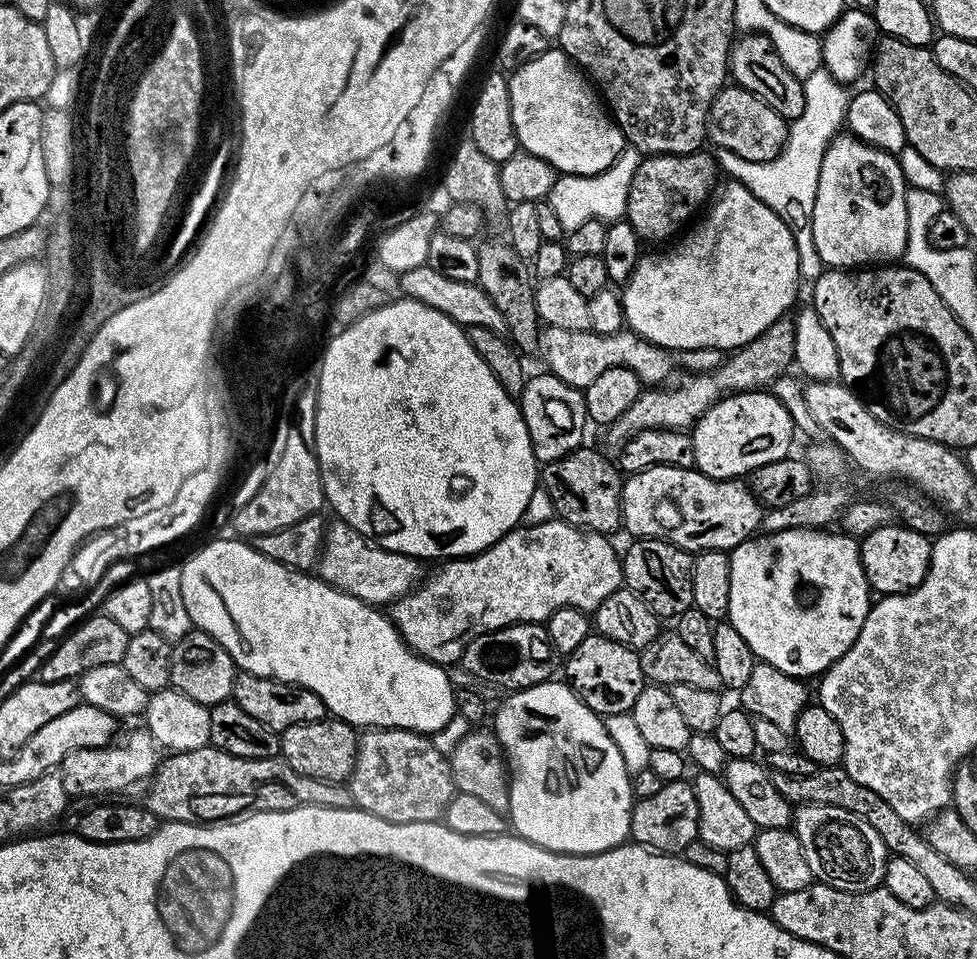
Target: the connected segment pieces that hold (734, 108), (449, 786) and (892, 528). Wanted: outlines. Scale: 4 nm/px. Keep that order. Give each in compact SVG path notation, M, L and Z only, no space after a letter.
M725 86L720 89L708 111L707 139L711 143L713 140L717 149L738 158L746 158L750 162L770 162L788 141L788 125L789 121L783 120L754 94L739 86Z
M372 728L355 745L356 765L351 765L352 781L348 788L352 791L351 803L362 812L369 812L382 818L388 824L427 824L439 821L448 811L448 804L452 801L457 791L455 782L452 781L452 765L431 744L427 735L419 732L405 732L403 728Z
M889 522L863 537L859 545L862 570L873 593L897 596L900 592L911 592L926 578L932 557L932 540L925 533L915 532L900 522Z

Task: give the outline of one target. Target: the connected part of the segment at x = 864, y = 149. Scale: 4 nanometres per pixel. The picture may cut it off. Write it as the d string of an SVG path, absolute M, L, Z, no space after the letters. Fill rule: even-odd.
M837 134L824 151L818 174L818 188L812 211L812 241L821 265L828 268L859 269L861 266L888 266L899 261L906 250L908 215L904 168L897 157L875 148L851 134Z

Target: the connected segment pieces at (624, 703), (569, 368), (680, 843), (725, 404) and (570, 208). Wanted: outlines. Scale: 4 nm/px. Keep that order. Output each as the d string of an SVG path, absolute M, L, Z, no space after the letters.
M590 634L582 646L570 653L567 660L567 683L576 697L601 718L631 712L638 694L646 687L639 655L625 644L619 644L605 636Z
M545 327L539 333L539 351L544 352L544 360L548 363L547 371L566 382L571 388L585 389L602 374L602 370L625 368L634 370L641 385L660 386L673 375L673 353L666 348L659 348L649 340L643 340L638 333L621 330L602 336L599 332L571 332L561 328Z
M687 779L670 780L664 783L658 794L650 798L639 798L632 806L631 839L653 852L680 854L690 842L698 839L700 819L696 789Z
M768 390L733 392L712 404L690 429L694 442L694 467L715 480L734 480L757 472L770 462L789 459L792 416Z
M628 146L605 172L599 172L596 176L557 175L554 186L547 194L546 202L553 208L563 231L569 234L579 227L591 225L596 222L594 220L611 222L621 219L628 211L628 191L641 159L642 153Z

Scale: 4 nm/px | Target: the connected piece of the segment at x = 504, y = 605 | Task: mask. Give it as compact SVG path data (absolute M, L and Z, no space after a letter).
M559 518L545 524L520 526L507 532L477 556L454 558L443 563L436 574L428 577L412 592L395 601L389 617L400 635L417 655L433 664L448 664L463 657L471 640L516 623L543 623L559 608L571 606L581 610L594 610L622 584L622 560L612 549L607 535L585 532Z

